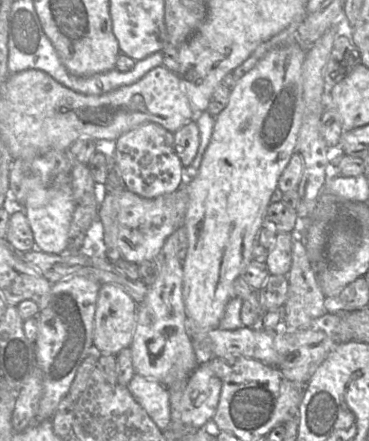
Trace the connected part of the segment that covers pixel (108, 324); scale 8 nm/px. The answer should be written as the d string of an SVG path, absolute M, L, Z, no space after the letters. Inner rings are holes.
M113 283L101 284L94 317L93 344L102 354L116 355L129 348L136 327L137 303L121 287Z

